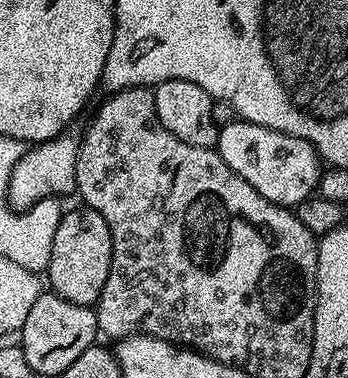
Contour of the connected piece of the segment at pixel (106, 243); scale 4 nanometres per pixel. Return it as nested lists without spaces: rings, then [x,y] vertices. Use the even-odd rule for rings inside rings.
[[[78,206],[62,215],[59,226],[55,230],[55,238],[51,242],[51,258],[47,269],[48,287],[59,298],[67,298],[67,302],[96,305],[103,290],[103,282],[107,282],[107,274],[111,270],[111,230],[107,226],[107,218],[99,214],[99,210]]]

